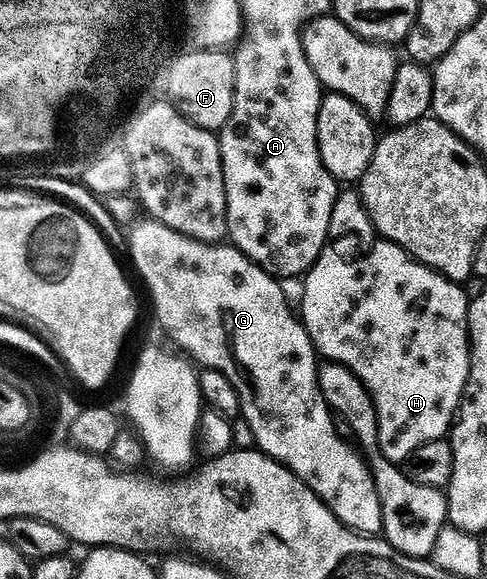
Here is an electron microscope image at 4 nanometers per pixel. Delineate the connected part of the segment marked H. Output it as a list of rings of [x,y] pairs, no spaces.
[[[379,241],[375,245],[376,247],[368,255],[363,255],[360,259],[346,259],[345,256],[331,251],[332,249],[324,250],[319,260],[312,265],[302,280],[304,283],[301,322],[306,327],[316,352],[324,360],[348,367],[367,387],[367,391],[375,403],[376,417],[379,418],[379,437],[383,442],[383,455],[394,465],[403,465],[421,445],[427,445],[429,441],[447,439],[451,424],[459,414],[459,402],[463,400],[463,389],[467,384],[471,368],[471,336],[467,334],[469,295],[463,292],[464,288],[460,284],[446,279],[444,275],[437,273],[432,267],[425,266],[424,263],[418,263],[408,251],[401,249],[397,244]]]

